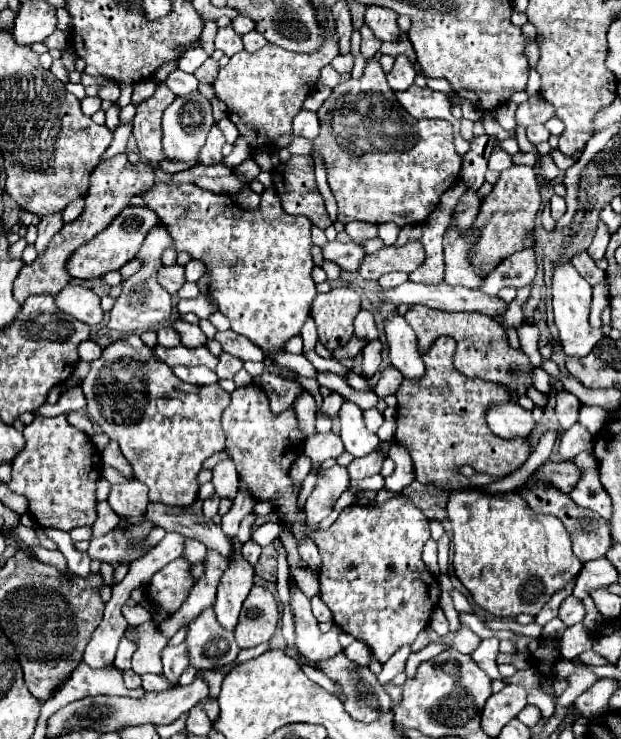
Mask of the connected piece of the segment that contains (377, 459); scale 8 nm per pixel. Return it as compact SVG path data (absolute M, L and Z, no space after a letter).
M363 456L363 458L355 458L347 470L351 478L367 478L367 476L375 476L379 474L381 466L383 466L383 456Z

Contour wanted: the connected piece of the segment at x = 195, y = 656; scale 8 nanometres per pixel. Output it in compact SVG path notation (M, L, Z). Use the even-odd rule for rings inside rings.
M213 606L205 608L191 624L185 638L189 660L193 666L213 670L235 662L239 646L231 632L223 630L215 618Z

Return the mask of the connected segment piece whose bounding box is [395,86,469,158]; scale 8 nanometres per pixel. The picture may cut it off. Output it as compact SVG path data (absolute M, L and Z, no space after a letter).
M411 86L405 92L395 92L395 96L397 96L399 104L417 120L421 120L421 118L443 118L443 120L451 122L453 130L455 130L455 150L461 158L465 156L469 142L461 136L459 120L453 118L451 106L447 104L447 96L443 92L435 92L431 88Z

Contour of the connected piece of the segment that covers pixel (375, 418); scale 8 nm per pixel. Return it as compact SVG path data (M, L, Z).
M369 408L369 410L363 410L363 420L371 432L377 432L379 426L383 424L383 414L377 408Z

